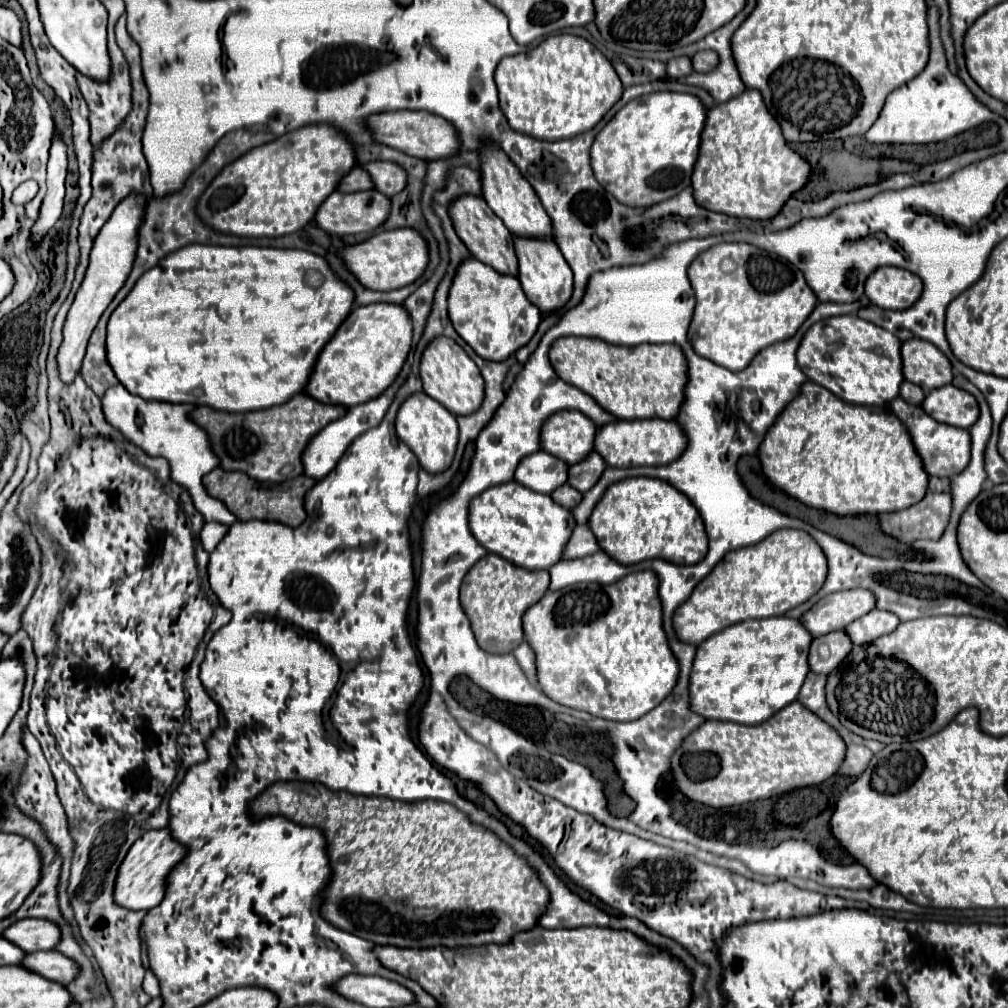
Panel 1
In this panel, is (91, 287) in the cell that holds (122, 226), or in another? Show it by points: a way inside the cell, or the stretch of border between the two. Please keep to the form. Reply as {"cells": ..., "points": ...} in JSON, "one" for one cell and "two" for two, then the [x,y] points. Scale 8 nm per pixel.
{"cells":"one","points":[[102,253]]}

